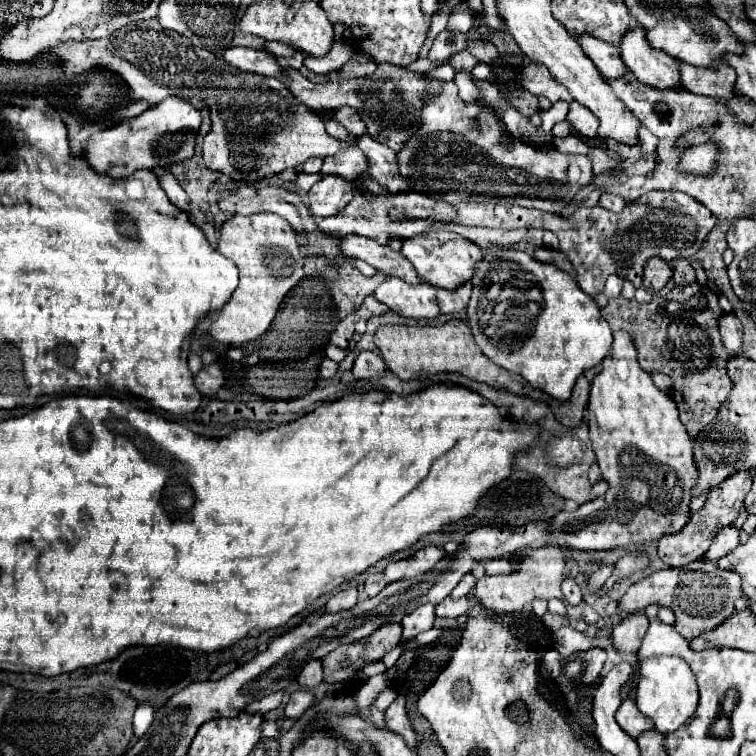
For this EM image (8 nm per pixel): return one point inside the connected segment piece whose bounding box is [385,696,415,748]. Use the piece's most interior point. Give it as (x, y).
(396, 720)

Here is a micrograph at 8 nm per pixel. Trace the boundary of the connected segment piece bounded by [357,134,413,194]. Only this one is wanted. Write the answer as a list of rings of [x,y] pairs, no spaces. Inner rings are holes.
[[[361,134],[357,142],[369,160],[369,174],[365,178],[377,180],[381,186],[389,188],[389,192],[393,194],[413,190],[413,186],[401,176],[397,166],[397,154],[389,146],[373,140],[369,134]]]

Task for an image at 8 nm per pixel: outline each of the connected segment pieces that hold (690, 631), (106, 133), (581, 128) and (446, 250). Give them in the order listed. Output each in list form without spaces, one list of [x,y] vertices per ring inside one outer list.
[[[701,558],[693,564],[687,564],[685,568],[659,570],[639,580],[619,600],[619,608],[623,614],[643,612],[651,604],[671,608],[675,612],[675,630],[685,640],[693,640],[701,632],[713,630],[717,624],[725,622],[733,614],[733,602],[737,598],[741,598],[741,576],[729,570],[719,570],[715,562]]]
[[[167,98],[143,114],[123,120],[107,130],[95,132],[85,142],[85,160],[89,166],[111,178],[127,178],[135,170],[167,168],[173,162],[183,162],[193,156],[195,138],[201,126],[201,114],[183,98]]]
[[[571,102],[569,106],[569,114],[567,114],[567,120],[571,122],[571,126],[585,138],[597,138],[597,118],[593,116],[593,112],[589,112],[585,106],[577,104],[577,102]]]
[[[445,230],[429,232],[429,236],[419,236],[417,240],[405,240],[401,252],[415,266],[417,274],[425,282],[445,290],[455,290],[463,286],[465,282],[471,282],[477,270],[477,262],[483,260],[483,250],[477,244]]]

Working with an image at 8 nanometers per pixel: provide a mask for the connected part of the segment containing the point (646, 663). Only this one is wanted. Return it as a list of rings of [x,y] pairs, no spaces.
[[[655,656],[639,660],[637,668],[637,688],[635,688],[635,704],[639,712],[655,722],[655,730],[661,734],[669,734],[685,724],[699,702],[699,690],[695,682],[695,674],[689,664],[677,656]]]

